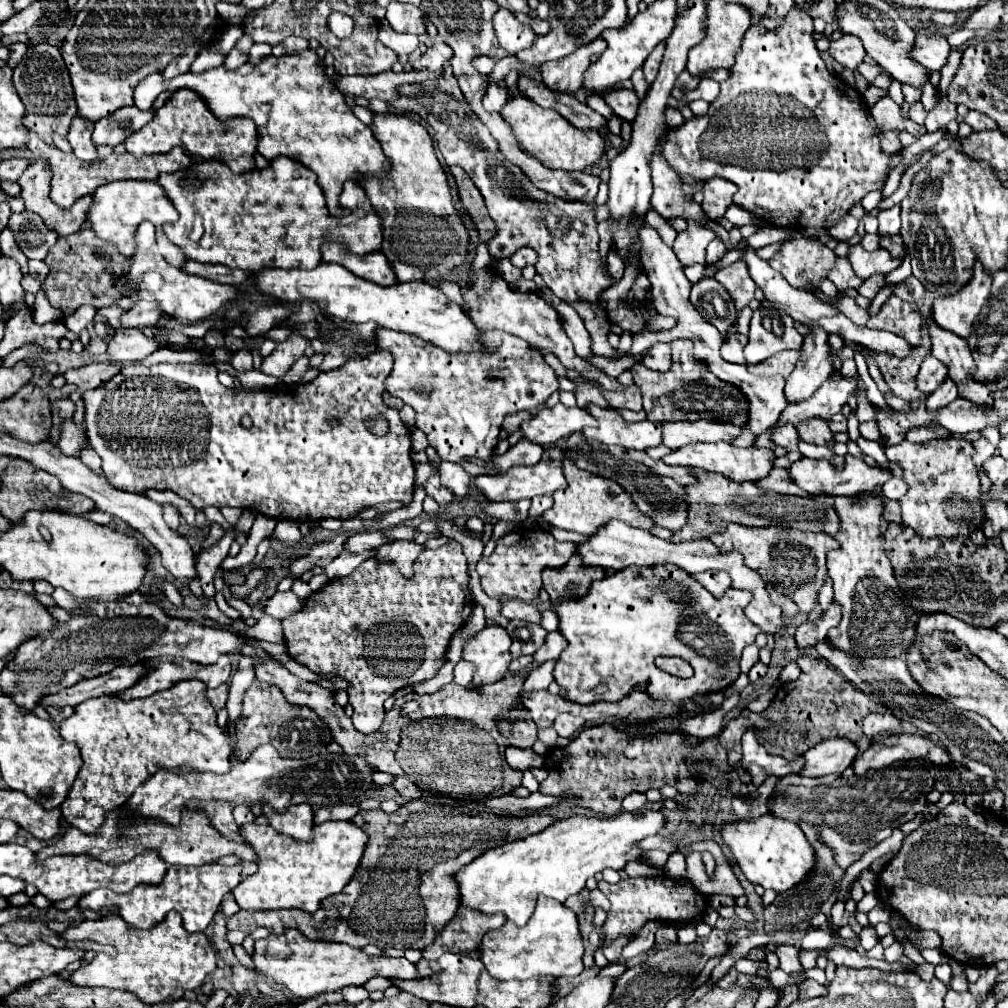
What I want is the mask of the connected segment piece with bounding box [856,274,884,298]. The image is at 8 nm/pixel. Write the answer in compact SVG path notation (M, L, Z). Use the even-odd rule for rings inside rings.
M874 274L872 278L866 278L866 280L864 280L864 284L862 284L856 292L858 292L858 294L862 294L862 296L866 296L866 298L874 298L874 296L876 296L876 292L882 288L882 280L884 280L884 276Z

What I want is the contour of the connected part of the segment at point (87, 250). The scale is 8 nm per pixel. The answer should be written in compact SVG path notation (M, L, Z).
M92 228L58 238L58 242L48 250L46 264L52 264L52 272L48 274L42 290L50 304L64 316L74 314L82 304L104 308L116 304L124 296L118 288L118 278L126 276L126 270L130 270L130 258L118 254L118 248L112 242L102 242Z

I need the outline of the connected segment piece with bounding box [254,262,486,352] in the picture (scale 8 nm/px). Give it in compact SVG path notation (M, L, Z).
M322 262L314 270L262 270L254 274L254 286L262 294L278 298L288 306L300 306L304 298L310 298L318 304L322 314L330 314L354 324L374 320L382 328L414 334L426 342L434 342L434 346L440 346L446 352L470 352L486 348L480 340L482 332L474 326L470 316L464 314L456 302L446 298L440 288L422 280L384 288L350 274L344 266Z

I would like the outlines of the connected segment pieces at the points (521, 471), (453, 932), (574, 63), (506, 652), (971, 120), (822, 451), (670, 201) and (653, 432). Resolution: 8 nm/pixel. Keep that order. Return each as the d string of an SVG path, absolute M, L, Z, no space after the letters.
M554 444L554 446L544 450L542 460L538 464L534 464L534 466L514 466L506 474L498 474L498 476L482 474L482 476L474 478L474 484L492 502L504 502L504 500L514 502L514 500L522 500L522 498L534 498L538 494L552 494L552 492L560 490L562 486L566 486L566 478L562 474L564 458L566 458L566 448L562 444Z
M460 910L454 914L454 918L446 924L446 930L434 938L434 944L422 950L422 956L426 960L438 960L444 952L456 952L466 954L472 958L478 958L478 946L482 944L482 938L490 930L498 930L504 926L506 916L504 914L478 914L478 910Z
M596 38L588 46L580 46L574 54L542 64L542 80L552 92L568 92L574 94L582 88L582 78L586 68L590 66L592 54L602 54L606 50L606 40Z
M500 625L486 626L472 640L466 642L462 658L476 664L476 676L472 680L474 686L494 684L502 680L508 672L510 656L510 636Z
M972 110L968 112L968 116L964 118L964 122L970 124L974 130L986 130L986 128L994 130L994 128L998 128L992 118L986 118L984 114L978 114L978 112L972 112Z
M798 442L798 450L804 454L804 456L810 456L810 458L828 458L832 456L832 460L838 460L838 456L826 448L826 446L814 446L814 444L806 444L806 442Z
M654 152L650 158L650 170L652 170L652 208L664 216L664 218L684 218L684 220L698 220L704 210L694 200L686 200L682 192L682 182L674 170L666 164L662 154Z
M590 404L586 408L598 420L598 442L632 448L632 450L648 450L662 444L662 424L658 422L626 422L612 408L598 408Z

